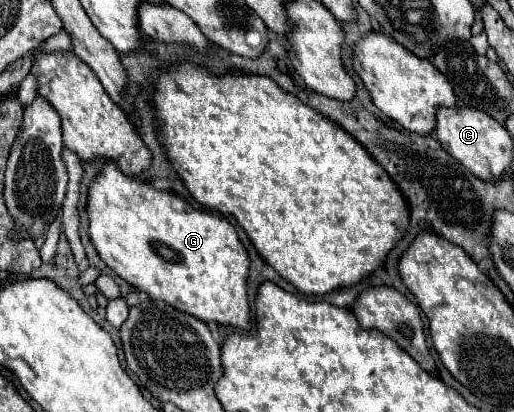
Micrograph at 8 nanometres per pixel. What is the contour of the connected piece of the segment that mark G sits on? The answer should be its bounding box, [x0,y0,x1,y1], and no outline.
[89,163,251,329]

